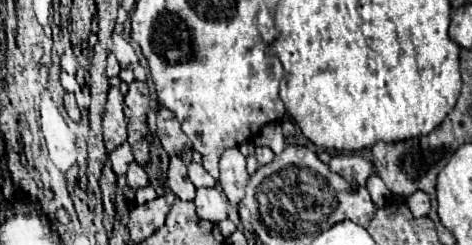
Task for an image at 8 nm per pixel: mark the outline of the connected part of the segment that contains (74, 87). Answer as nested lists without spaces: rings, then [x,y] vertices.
[[[61,71],[60,82],[63,88],[68,92],[73,93],[76,98],[78,97],[78,94],[81,93],[81,86],[76,81],[75,76],[69,75],[68,73]]]

